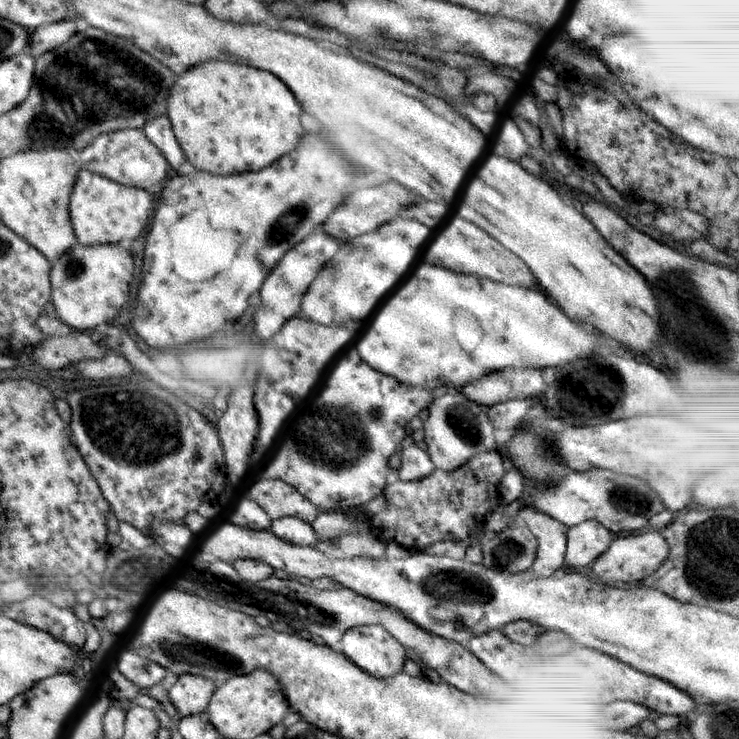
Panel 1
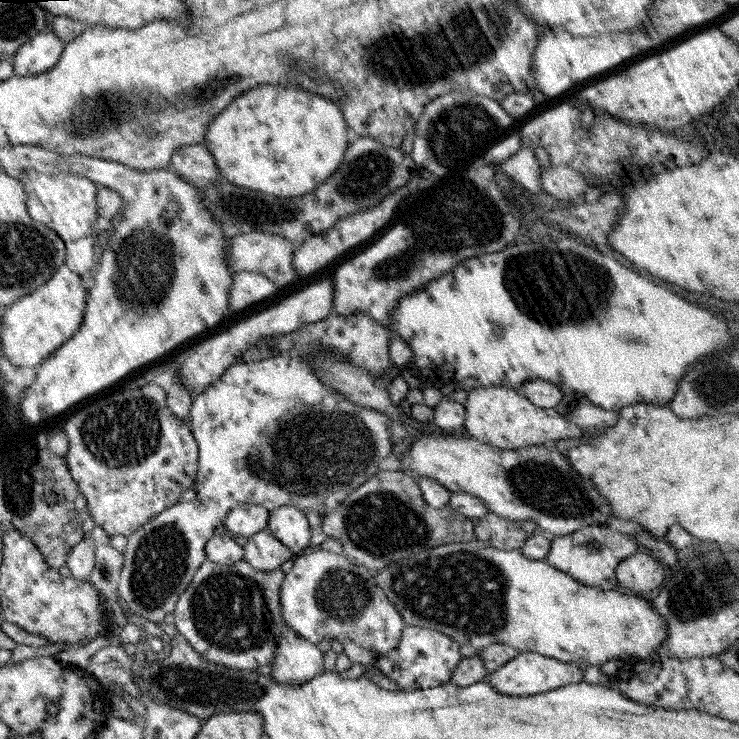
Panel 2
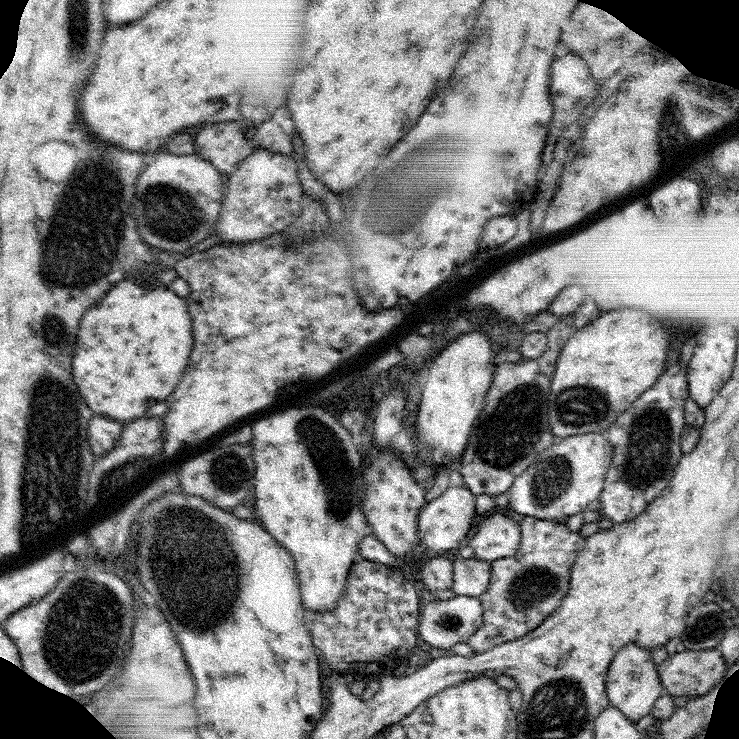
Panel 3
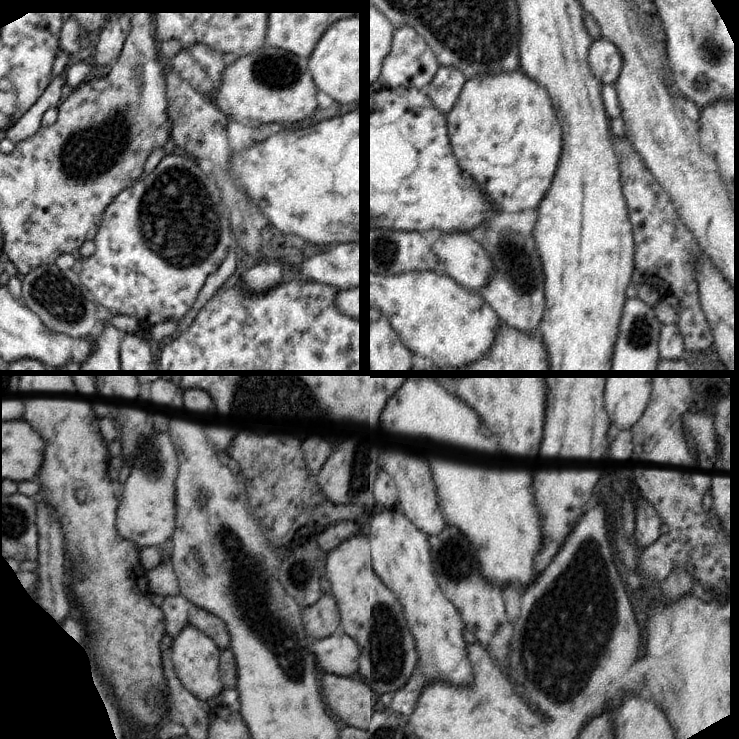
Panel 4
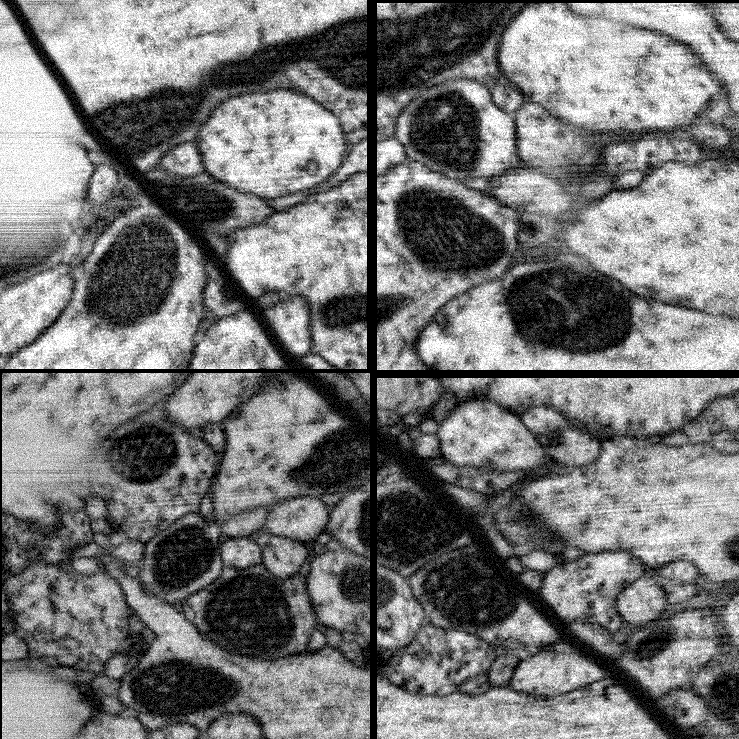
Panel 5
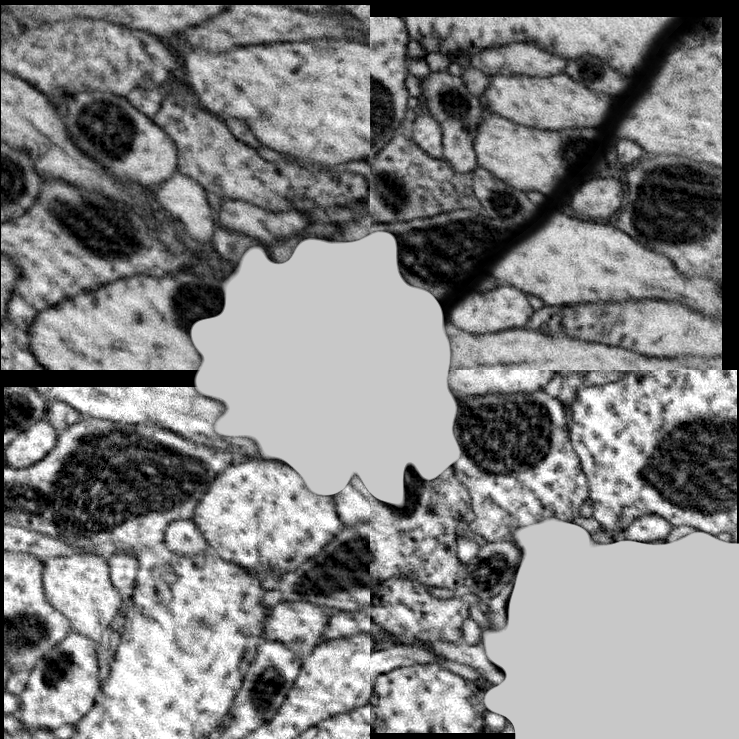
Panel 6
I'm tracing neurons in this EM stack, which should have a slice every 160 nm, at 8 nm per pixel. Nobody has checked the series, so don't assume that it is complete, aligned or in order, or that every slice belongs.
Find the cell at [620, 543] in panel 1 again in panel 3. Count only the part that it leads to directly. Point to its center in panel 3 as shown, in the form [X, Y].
[675, 203]

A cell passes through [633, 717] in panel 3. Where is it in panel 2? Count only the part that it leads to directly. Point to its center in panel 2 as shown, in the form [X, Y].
[226, 736]

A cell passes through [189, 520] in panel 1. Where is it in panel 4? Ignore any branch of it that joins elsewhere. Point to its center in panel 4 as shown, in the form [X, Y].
[134, 355]

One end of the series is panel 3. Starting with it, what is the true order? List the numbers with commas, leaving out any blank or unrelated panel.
3, 5, 2, 6, 4, 1

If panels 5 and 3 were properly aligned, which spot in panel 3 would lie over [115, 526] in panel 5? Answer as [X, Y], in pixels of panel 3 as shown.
[388, 668]

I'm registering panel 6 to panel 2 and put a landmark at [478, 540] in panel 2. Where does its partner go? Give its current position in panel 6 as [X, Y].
[484, 209]

